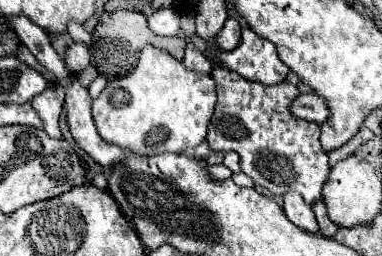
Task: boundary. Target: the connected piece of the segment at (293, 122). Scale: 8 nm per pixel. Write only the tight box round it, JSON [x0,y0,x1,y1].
[207,67,331,205]

